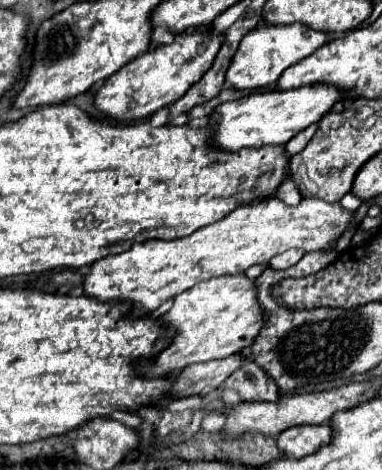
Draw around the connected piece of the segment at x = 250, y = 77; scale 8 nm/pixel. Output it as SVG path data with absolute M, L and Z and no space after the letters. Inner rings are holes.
M300 23L278 25L278 27L260 25L260 27L252 29L248 35L244 35L244 39L240 41L240 47L238 47L236 55L232 57L230 67L226 71L226 83L238 91L270 87L278 81L278 77L282 75L282 71L286 67L302 61L304 57L314 53L314 49L324 45L326 41L328 41L328 35L314 31L314 29L300 25Z

